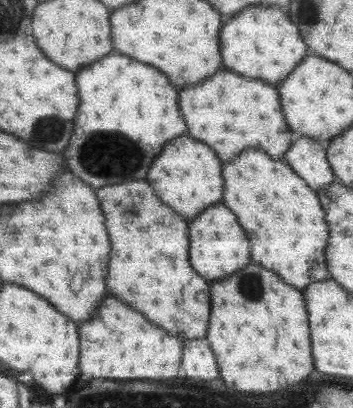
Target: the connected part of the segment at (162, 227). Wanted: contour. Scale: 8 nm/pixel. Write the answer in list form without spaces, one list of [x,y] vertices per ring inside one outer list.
[[[145,180],[99,188],[99,202],[103,202],[103,210],[107,210],[107,230],[111,230],[111,274],[107,276],[111,294],[123,298],[123,302],[131,302],[131,306],[143,310],[151,322],[163,326],[163,330],[171,330],[171,334],[179,334],[185,342],[189,338],[206,337],[209,300],[213,300],[213,296],[209,296],[209,284],[189,264],[189,232],[185,218],[165,206]]]

